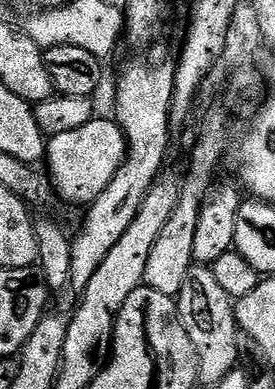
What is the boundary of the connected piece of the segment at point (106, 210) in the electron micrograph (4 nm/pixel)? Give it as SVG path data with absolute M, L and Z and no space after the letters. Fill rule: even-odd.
M130 64L118 76L118 85L114 88L113 119L126 136L126 160L120 166L116 178L108 182L104 194L89 205L86 221L82 224L78 236L73 237L72 274L70 288L82 293L92 282L92 274L100 270L100 262L108 258L108 252L120 238L124 238L128 228L140 214L144 198L155 180L163 175L162 163L170 152L170 107L174 93L174 69L170 64Z

